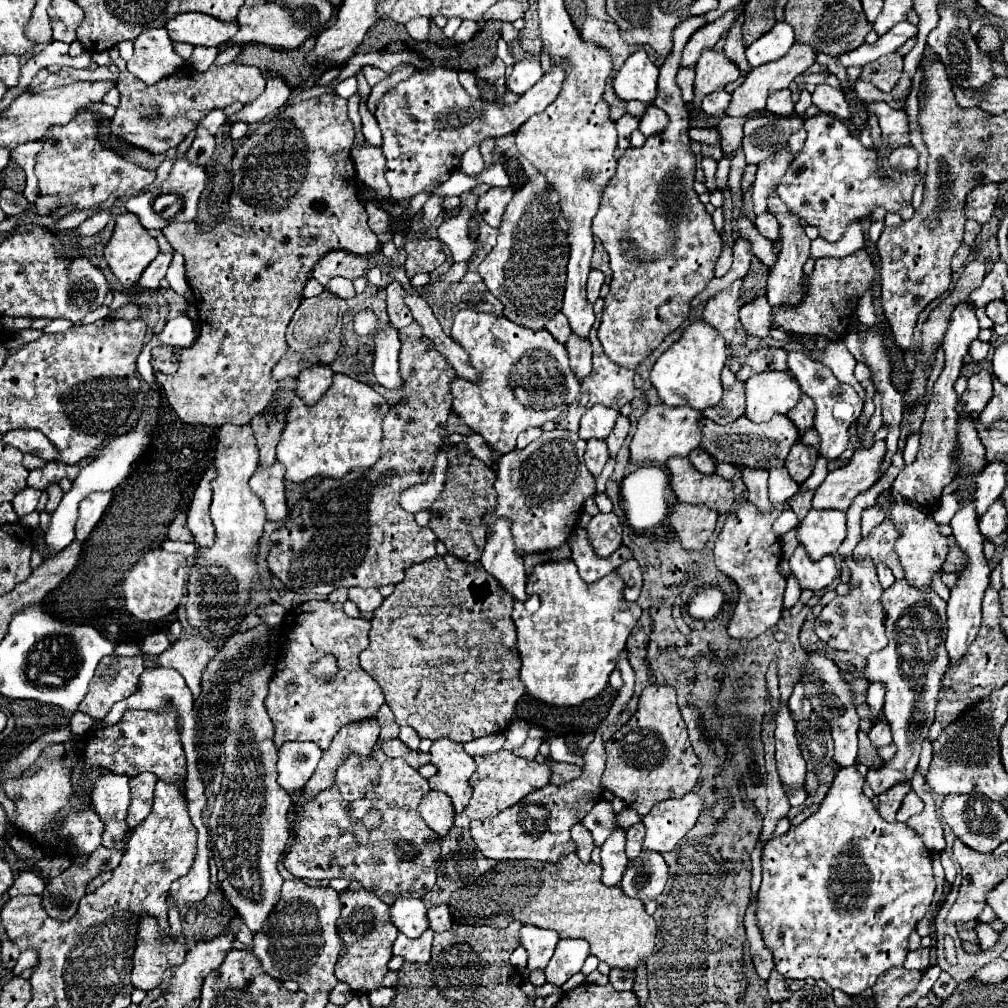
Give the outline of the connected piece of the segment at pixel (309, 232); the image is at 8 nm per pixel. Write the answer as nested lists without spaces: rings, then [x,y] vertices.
[[[322,94],[322,96],[312,98],[312,100],[302,100],[302,102],[296,102],[292,108],[286,106],[286,110],[282,110],[276,120],[258,124],[258,128],[236,150],[236,154],[232,158],[232,190],[230,190],[230,196],[228,196],[230,208],[228,208],[226,218],[220,224],[216,224],[212,230],[206,230],[206,232],[196,222],[182,222],[182,224],[170,222],[162,230],[162,234],[166,236],[170,246],[174,248],[174,252],[180,252],[184,256],[186,278],[188,278],[188,284],[192,288],[194,302],[196,302],[196,308],[198,308],[198,314],[200,314],[200,334],[190,348],[182,350],[178,372],[172,374],[172,376],[166,376],[162,372],[156,374],[158,384],[164,388],[170,406],[174,408],[174,412],[180,416],[182,422],[186,422],[186,424],[208,424],[208,426],[222,426],[226,422],[248,424],[256,414],[260,414],[268,406],[268,402],[272,400],[272,394],[278,388],[278,382],[272,380],[272,368],[278,364],[278,360],[288,350],[286,336],[284,336],[286,326],[290,324],[292,314],[296,312],[296,308],[304,300],[302,290],[304,290],[304,286],[310,278],[314,264],[324,254],[328,254],[332,250],[346,250],[346,252],[352,252],[352,254],[358,254],[358,256],[366,256],[366,254],[370,254],[378,248],[378,238],[368,228],[366,210],[364,210],[362,202],[358,200],[358,178],[356,178],[356,168],[354,168],[352,158],[350,158],[352,138],[354,138],[354,126],[348,118],[348,112],[346,112],[346,100],[336,96],[336,94]]]

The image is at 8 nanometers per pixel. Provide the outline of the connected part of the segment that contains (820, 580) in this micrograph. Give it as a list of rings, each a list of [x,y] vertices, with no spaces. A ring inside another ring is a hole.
[[[798,546],[794,556],[790,558],[790,570],[802,590],[814,592],[828,588],[838,576],[836,562],[832,556],[824,556],[820,562],[812,562],[802,546]]]

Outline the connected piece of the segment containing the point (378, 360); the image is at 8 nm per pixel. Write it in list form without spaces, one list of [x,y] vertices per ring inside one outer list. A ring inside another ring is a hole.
[[[380,328],[374,336],[376,354],[374,354],[374,378],[380,386],[400,390],[402,388],[402,376],[398,370],[398,352],[400,352],[400,340],[396,328]]]

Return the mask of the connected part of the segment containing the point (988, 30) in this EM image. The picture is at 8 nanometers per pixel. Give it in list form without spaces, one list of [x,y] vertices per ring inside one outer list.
[[[992,26],[980,28],[980,32],[978,32],[978,36],[976,36],[976,44],[978,44],[978,48],[980,48],[982,52],[990,52],[990,50],[1002,46],[1002,42],[1000,42],[1000,38],[998,38],[998,32],[996,32]]]

